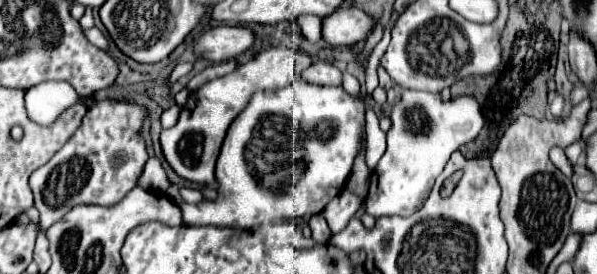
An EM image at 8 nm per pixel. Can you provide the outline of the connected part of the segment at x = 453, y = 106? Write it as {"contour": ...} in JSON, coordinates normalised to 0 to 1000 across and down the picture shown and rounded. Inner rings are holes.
{"contour":[[[678,325],[658,376],[655,471],[648,478],[648,551],[621,646],[611,770],[628,799],[642,785],[688,785],[712,741],[719,690],[742,624],[755,558],[792,515],[809,471],[806,383],[796,354],[772,347],[742,369],[735,339]]]}

